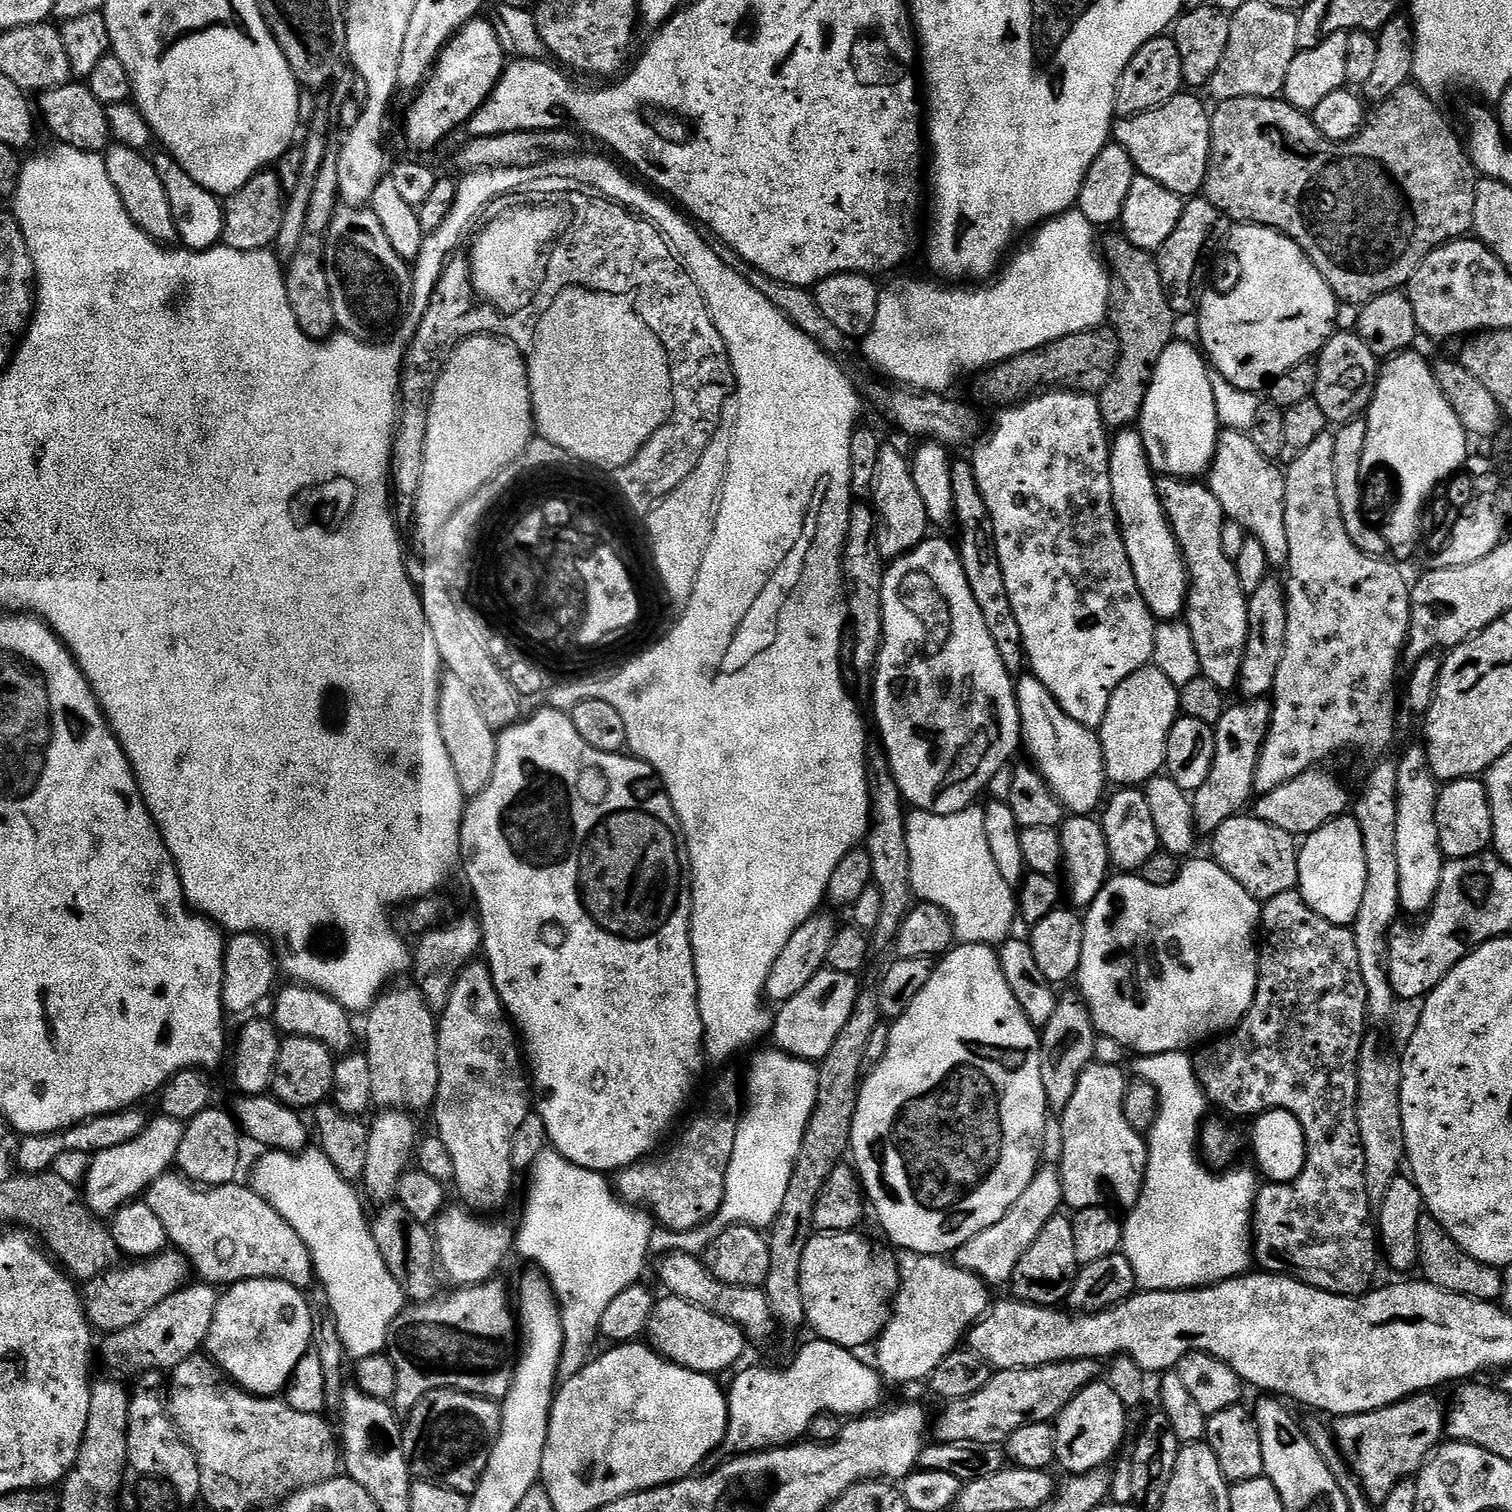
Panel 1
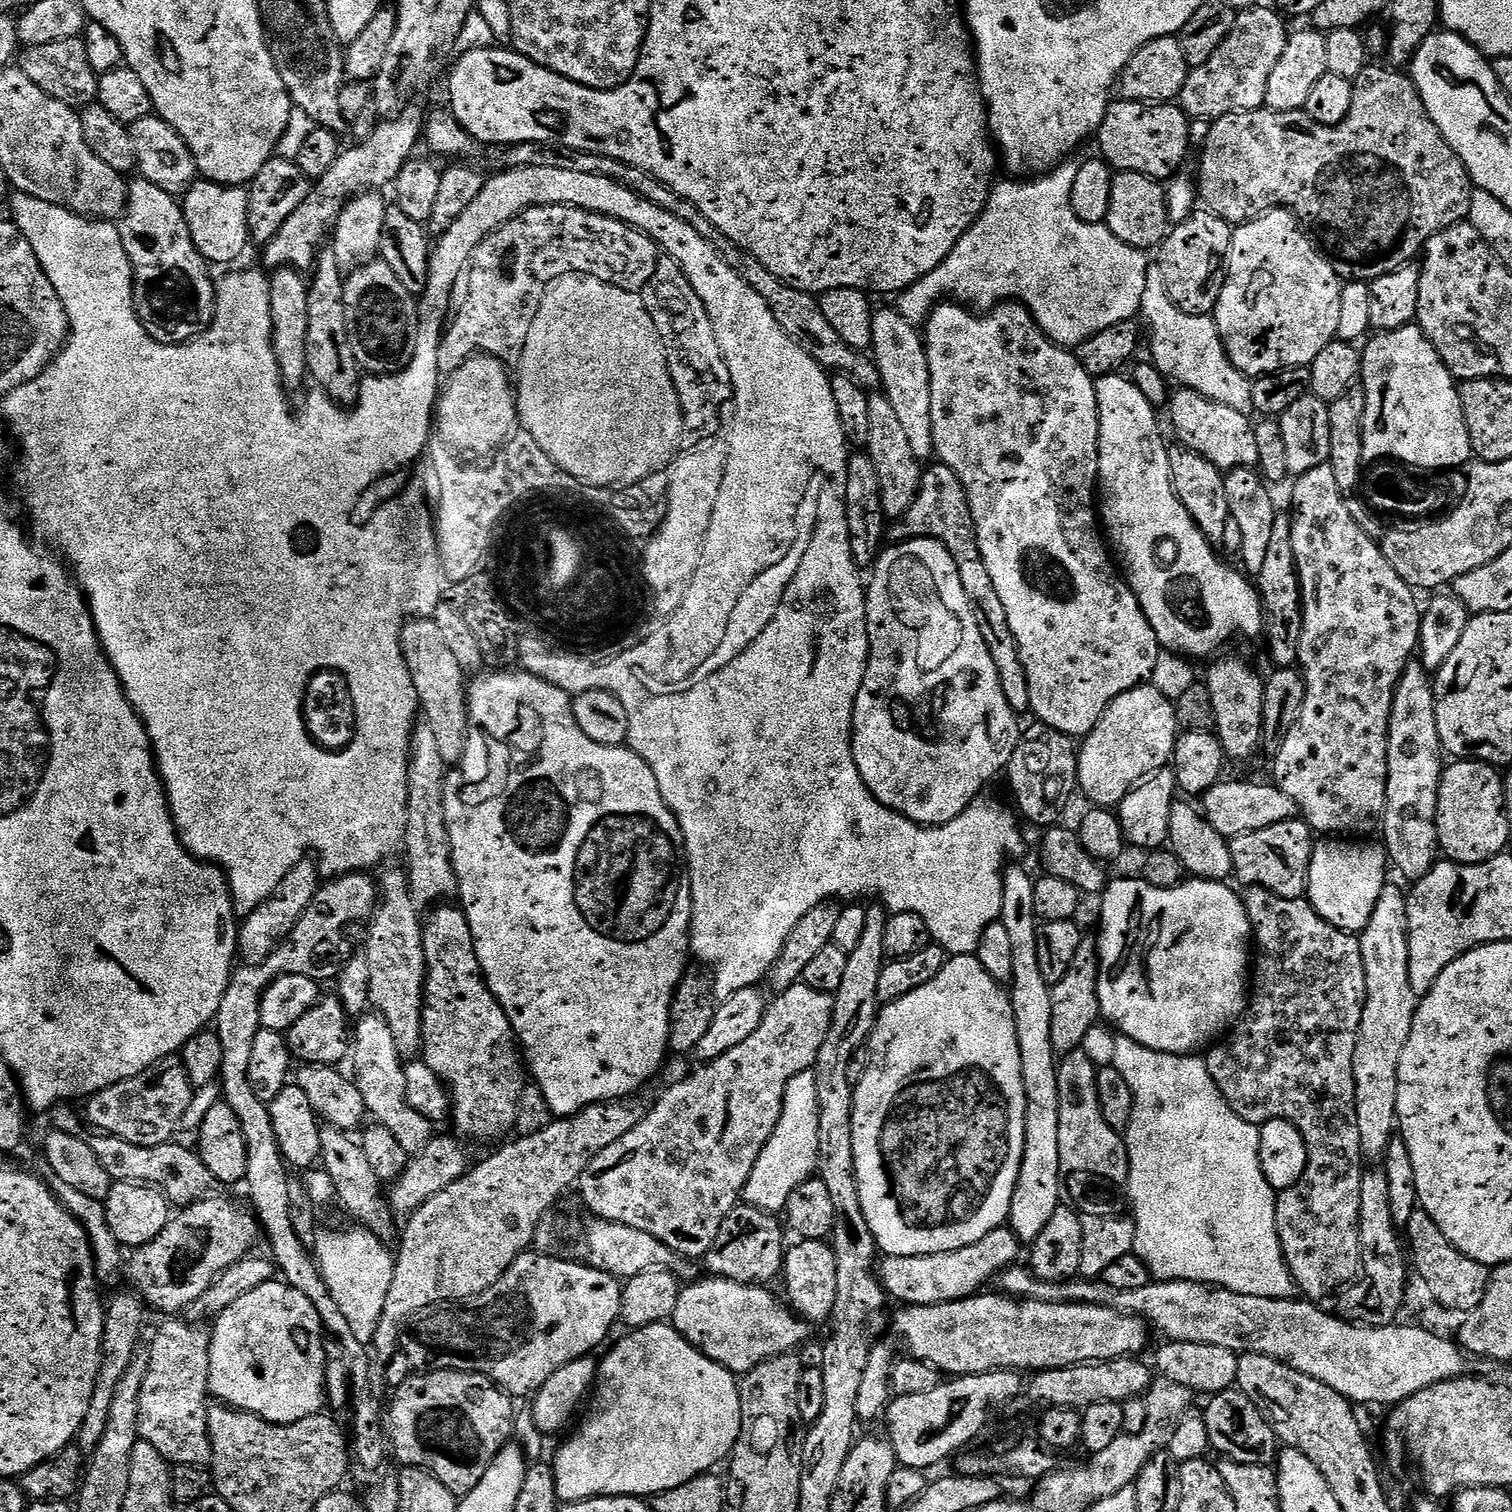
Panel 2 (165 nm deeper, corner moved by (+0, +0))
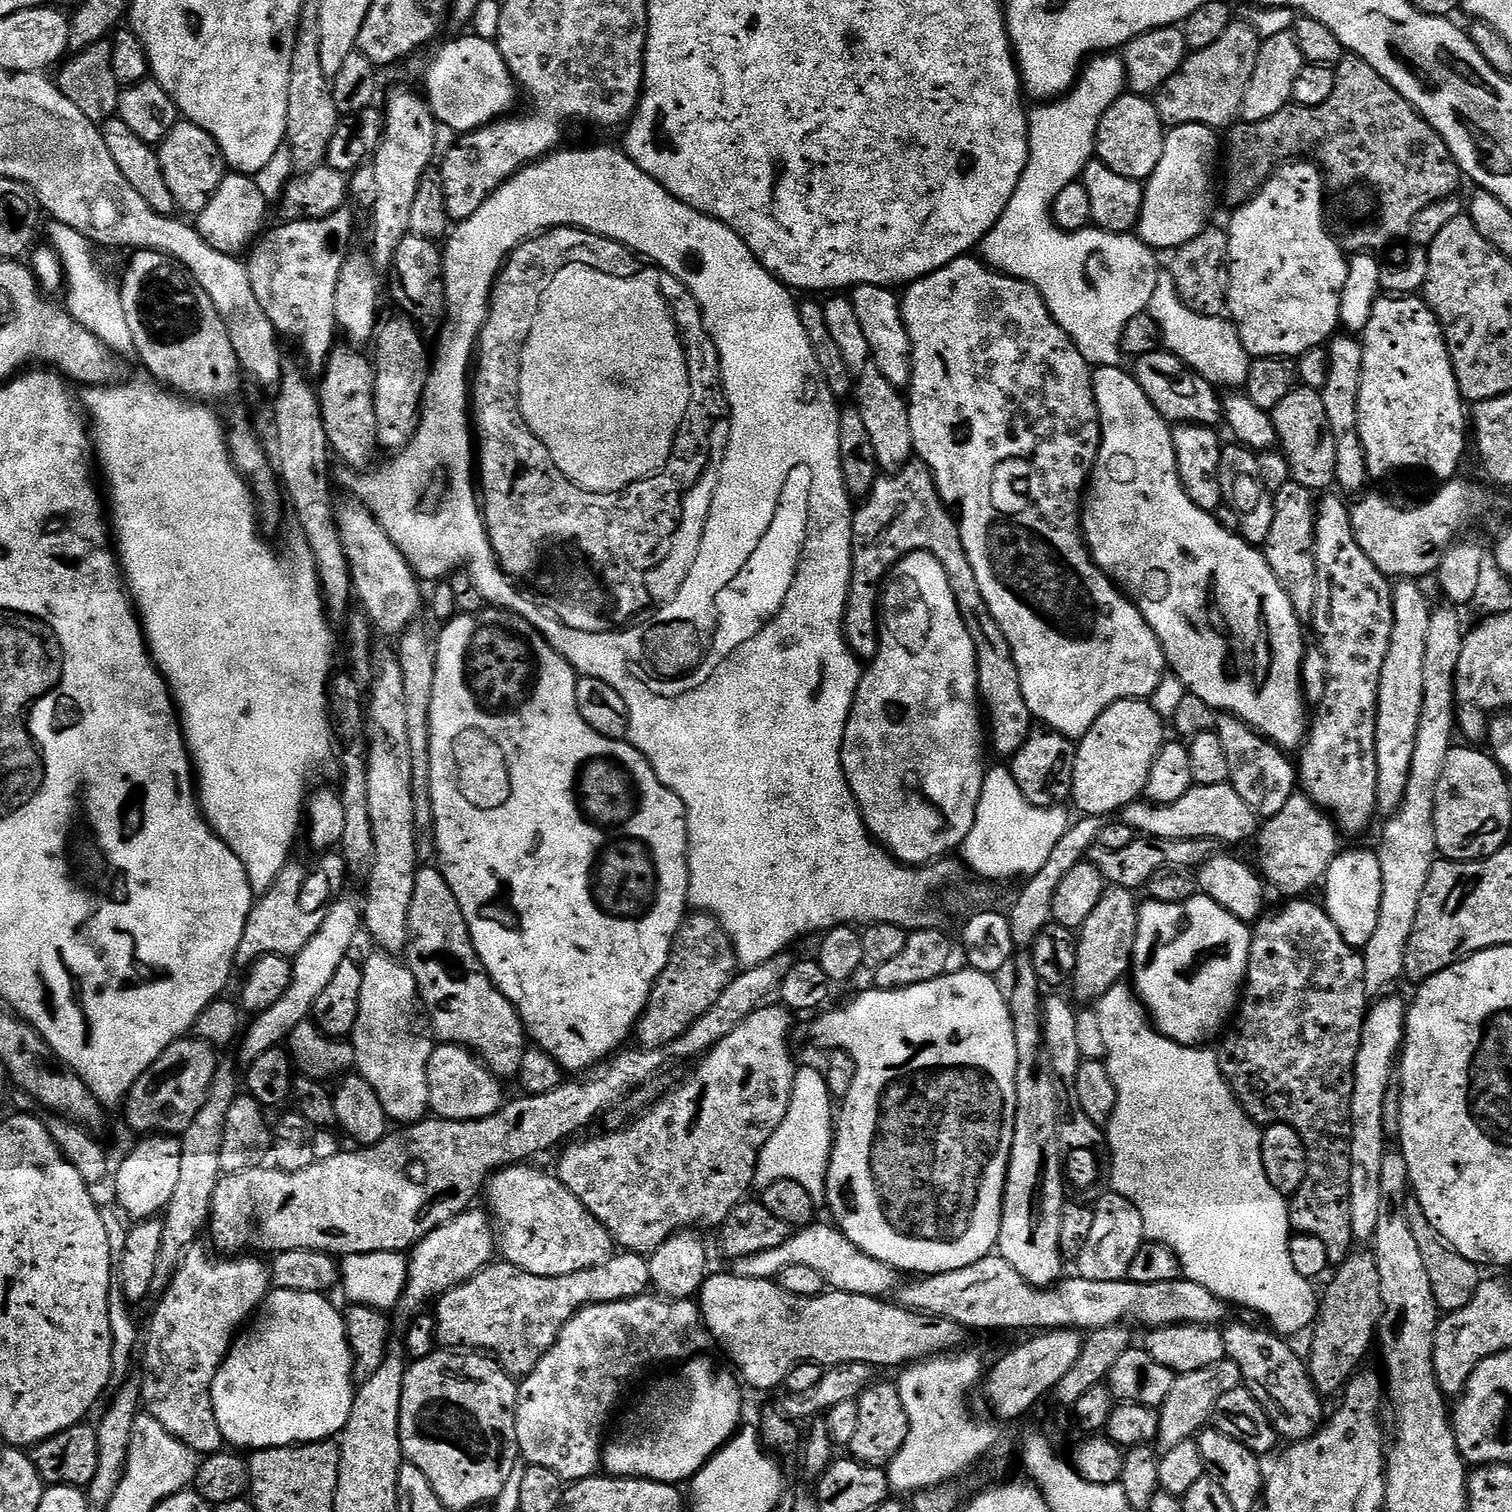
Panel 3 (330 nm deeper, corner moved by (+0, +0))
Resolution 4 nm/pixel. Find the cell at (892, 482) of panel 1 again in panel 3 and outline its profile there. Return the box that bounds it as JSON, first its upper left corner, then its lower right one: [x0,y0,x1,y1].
[854,363,914,474]

